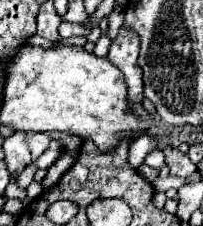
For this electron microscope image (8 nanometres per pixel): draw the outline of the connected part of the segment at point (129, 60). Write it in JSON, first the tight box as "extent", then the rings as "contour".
{"extent":[107,29,143,103],"contour":[[[127,29],[119,31],[119,37],[111,43],[107,59],[123,73],[127,83],[127,103],[143,103],[143,79],[141,67],[137,65],[139,37]]]}

